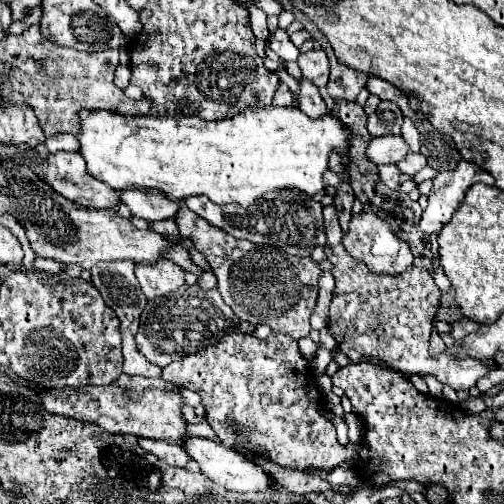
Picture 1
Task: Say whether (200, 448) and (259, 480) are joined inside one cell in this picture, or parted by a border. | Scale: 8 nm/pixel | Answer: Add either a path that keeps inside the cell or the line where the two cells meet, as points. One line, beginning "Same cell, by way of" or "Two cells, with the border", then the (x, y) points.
Same cell, by way of (229, 466)

